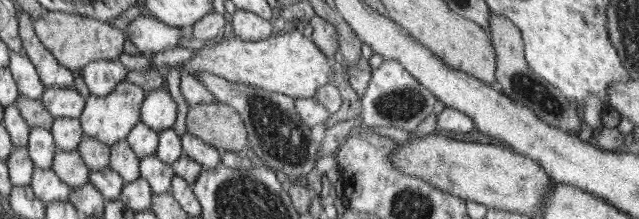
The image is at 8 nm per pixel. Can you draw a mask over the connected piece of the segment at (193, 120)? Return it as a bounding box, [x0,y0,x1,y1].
[187,102,249,152]

